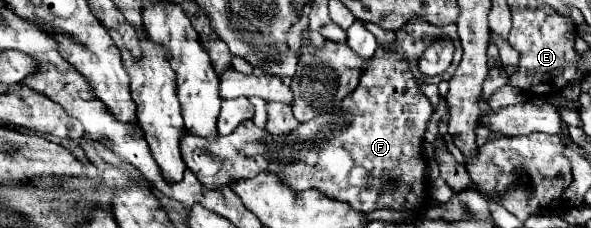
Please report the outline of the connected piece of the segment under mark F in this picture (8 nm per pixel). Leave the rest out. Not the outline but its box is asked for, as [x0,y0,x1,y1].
[181,16,463,212]

